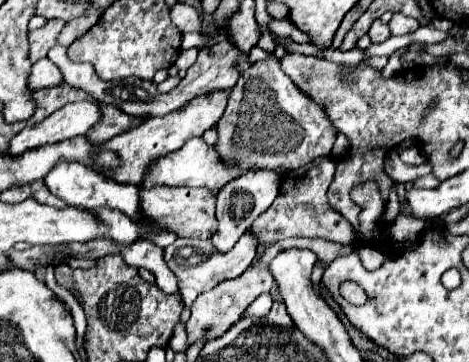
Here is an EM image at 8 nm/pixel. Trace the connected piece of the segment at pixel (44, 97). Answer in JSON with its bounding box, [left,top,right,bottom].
[32,82,96,118]

